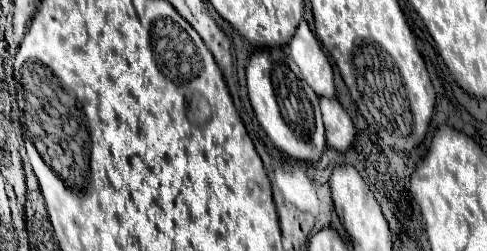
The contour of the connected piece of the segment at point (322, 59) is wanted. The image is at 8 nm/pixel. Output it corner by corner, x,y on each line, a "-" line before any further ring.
303,20
297,26
295,36
289,40
291,58
299,66
305,82
315,90
319,98
333,98
335,96
335,84
333,84
333,68
315,38
315,34
309,30
307,22

